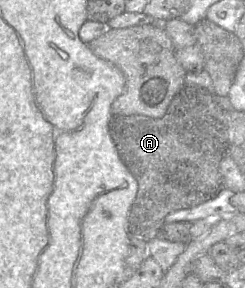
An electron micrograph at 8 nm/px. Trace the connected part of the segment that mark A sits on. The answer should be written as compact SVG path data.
M184 84L161 118L112 113L111 105L108 133L120 161L138 185L128 213L130 237L146 241L157 237L168 215L212 200L224 188L220 162L228 155L227 111L219 105L215 94L204 87Z

